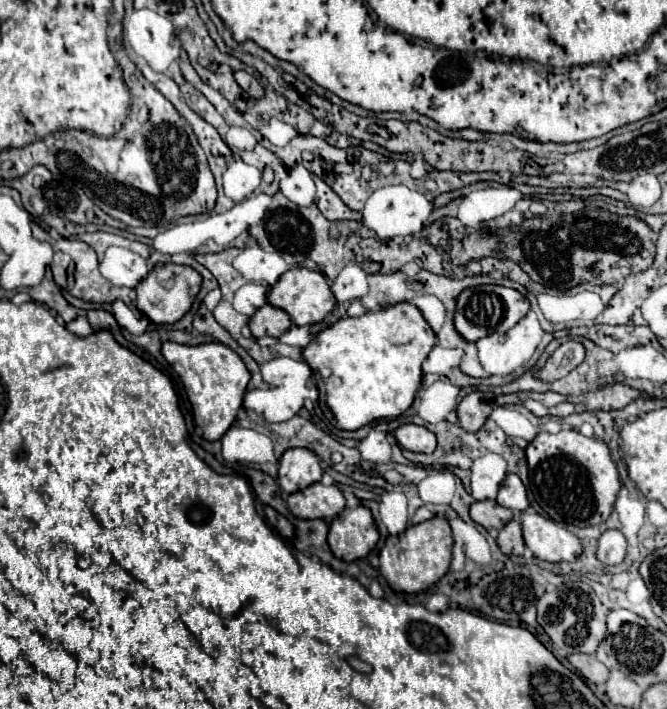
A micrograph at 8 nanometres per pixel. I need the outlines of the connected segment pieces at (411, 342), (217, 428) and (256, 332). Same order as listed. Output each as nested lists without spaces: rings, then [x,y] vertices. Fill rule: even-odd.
[[[396,303],[392,307],[366,313],[362,317],[344,317],[332,327],[318,333],[318,337],[304,347],[304,361],[310,365],[320,401],[328,405],[340,429],[360,429],[374,419],[392,419],[402,415],[414,401],[416,391],[422,383],[422,361],[436,345],[436,333],[426,323],[422,311],[414,303]]]
[[[166,341],[162,345],[162,355],[174,367],[184,385],[194,421],[204,431],[204,439],[218,441],[230,429],[244,403],[246,385],[250,381],[250,371],[246,369],[244,361],[222,343],[180,345],[174,341]]]
[[[262,305],[250,319],[248,327],[252,331],[252,335],[258,339],[258,337],[280,337],[288,327],[292,325],[290,317],[286,315],[286,311],[278,309],[278,307],[272,307],[272,305]]]

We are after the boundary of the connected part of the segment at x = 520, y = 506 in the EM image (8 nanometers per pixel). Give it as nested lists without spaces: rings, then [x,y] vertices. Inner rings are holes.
[[[508,473],[506,479],[502,481],[502,487],[498,491],[498,499],[496,499],[502,507],[508,507],[512,511],[526,511],[528,507],[528,495],[526,489],[520,481],[518,475]]]

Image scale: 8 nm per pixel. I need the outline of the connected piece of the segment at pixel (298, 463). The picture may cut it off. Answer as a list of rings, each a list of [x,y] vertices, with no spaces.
[[[304,447],[288,449],[280,457],[278,483],[286,493],[296,493],[306,489],[312,483],[318,483],[322,477],[320,459]]]

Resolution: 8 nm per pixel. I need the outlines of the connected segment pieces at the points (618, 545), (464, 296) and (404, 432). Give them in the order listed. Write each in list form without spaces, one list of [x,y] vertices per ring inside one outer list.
[[[608,529],[600,535],[598,539],[598,549],[596,549],[596,557],[598,561],[606,563],[606,565],[618,565],[622,563],[626,555],[626,539],[620,531]]]
[[[478,285],[472,289],[466,289],[458,297],[456,305],[456,329],[466,341],[478,341],[492,333],[506,333],[510,327],[514,327],[526,313],[530,311],[530,301],[516,289],[508,289],[502,285]]]
[[[402,425],[394,431],[394,437],[402,449],[414,453],[432,453],[436,449],[436,435],[420,425]]]

